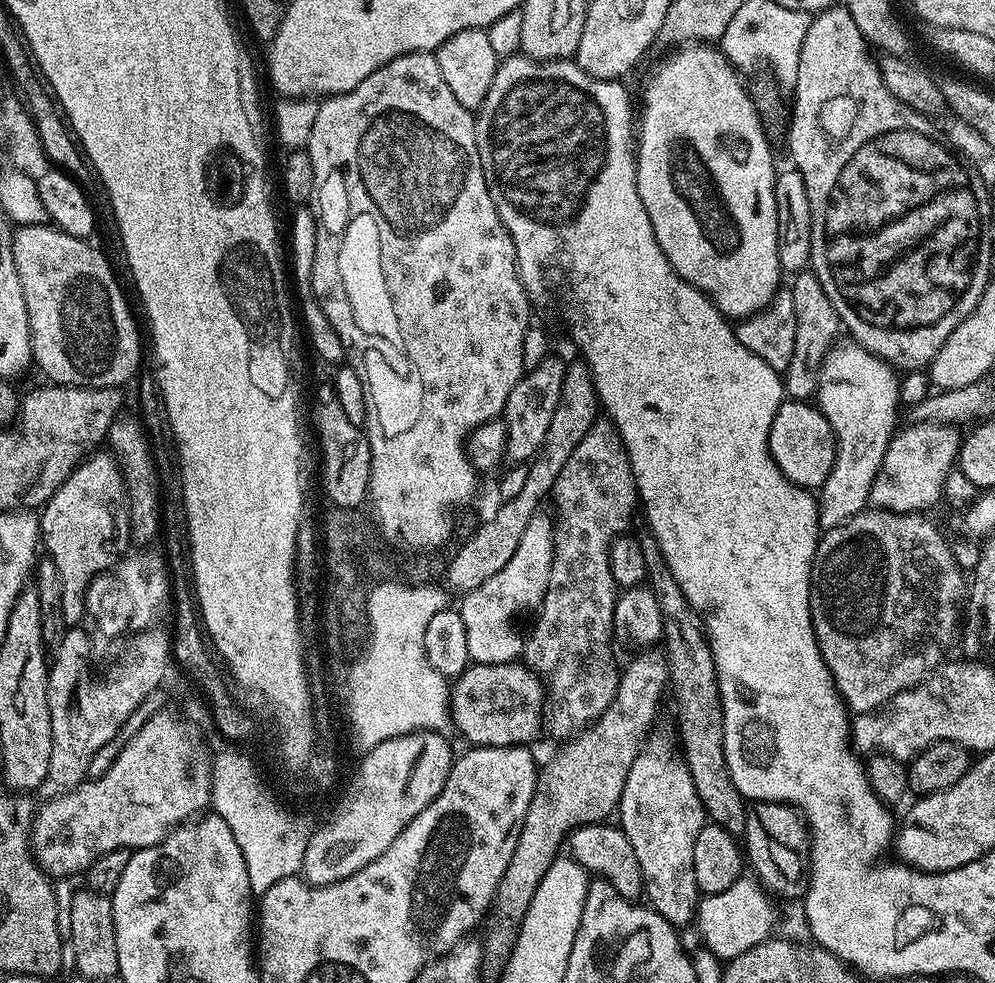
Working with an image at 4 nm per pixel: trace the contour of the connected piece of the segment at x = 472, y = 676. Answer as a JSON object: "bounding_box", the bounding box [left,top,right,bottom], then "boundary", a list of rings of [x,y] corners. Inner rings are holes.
{"bounding_box":[450,662,546,748],"boundary":[[[523,662],[510,664],[469,663],[450,688],[450,724],[478,748],[531,745],[542,736],[546,688],[541,677]]]}

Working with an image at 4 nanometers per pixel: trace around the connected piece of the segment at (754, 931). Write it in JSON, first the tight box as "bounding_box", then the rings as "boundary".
{"bounding_box":[698,874,776,962],"boundary":[[[748,874],[741,875],[740,880],[734,882],[730,890],[722,890],[722,894],[704,896],[698,904],[698,925],[704,931],[705,946],[714,955],[721,956],[721,961],[727,962],[750,950],[750,946],[758,946],[769,939],[776,920],[771,902],[769,893]]]}

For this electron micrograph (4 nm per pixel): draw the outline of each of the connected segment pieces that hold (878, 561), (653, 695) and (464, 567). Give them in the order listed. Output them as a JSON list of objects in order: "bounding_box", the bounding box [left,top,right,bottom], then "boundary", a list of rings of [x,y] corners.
[{"bounding_box":[810,506,966,713],"boundary":[[[875,506],[859,512],[842,526],[827,529],[821,535],[816,545],[816,556],[812,559],[812,575],[810,577],[810,614],[812,625],[816,631],[816,641],[820,647],[822,658],[834,678],[836,688],[840,692],[840,699],[849,713],[874,712],[883,708],[889,700],[893,700],[900,692],[920,684],[941,664],[945,663],[948,647],[955,645],[958,640],[958,629],[962,624],[962,605],[966,600],[966,572],[960,569],[948,540],[928,521],[927,515],[919,512],[887,512],[884,508]]]},{"bounding_box":[482,646,670,958],"boundary":[[[656,646],[641,652],[644,653],[634,657],[619,673],[616,697],[610,702],[610,706],[607,706],[605,712],[567,742],[561,743],[560,753],[545,768],[543,765],[537,771],[534,798],[530,798],[530,810],[526,810],[526,818],[518,834],[518,846],[514,846],[514,858],[510,858],[510,866],[506,866],[506,874],[502,874],[502,882],[496,891],[494,906],[502,916],[497,918],[487,940],[486,938],[484,940],[482,947],[485,957],[506,958],[511,955],[514,936],[510,928],[515,929],[523,921],[546,870],[550,870],[550,866],[558,858],[559,852],[556,851],[562,848],[569,834],[583,824],[607,821],[611,817],[608,815],[611,812],[613,815],[619,809],[622,790],[626,786],[626,774],[630,774],[630,766],[634,766],[634,758],[638,758],[640,749],[644,747],[653,731],[652,722],[656,718],[656,711],[660,708],[660,695],[666,692],[670,684],[667,655]]]},{"bounding_box":[447,362,598,594],"boundary":[[[583,362],[569,363],[564,369],[564,381],[562,382],[562,398],[558,398],[558,407],[554,409],[550,427],[546,430],[546,438],[542,438],[542,446],[532,456],[528,464],[528,477],[519,494],[514,498],[503,501],[476,528],[472,540],[468,540],[452,556],[448,564],[447,587],[457,594],[463,594],[482,586],[486,578],[498,574],[510,558],[514,558],[514,550],[518,550],[518,542],[522,542],[522,534],[526,534],[526,526],[530,526],[530,518],[534,518],[541,511],[540,503],[547,501],[552,494],[552,488],[556,485],[558,474],[562,474],[562,466],[570,462],[570,454],[586,438],[586,434],[597,423],[598,401],[596,399],[596,387],[592,381],[592,375],[588,365]]]}]

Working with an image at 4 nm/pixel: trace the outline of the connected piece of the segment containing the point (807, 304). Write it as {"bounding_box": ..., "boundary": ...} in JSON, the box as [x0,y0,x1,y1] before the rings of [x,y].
{"bounding_box":[782,270,842,402],"boundary":[[[805,270],[795,273],[793,280],[796,281],[790,285],[790,291],[794,298],[794,319],[798,327],[794,333],[794,359],[783,372],[782,379],[784,391],[791,399],[808,402],[815,397],[824,359],[837,343],[836,335],[842,332],[842,325],[838,310],[834,310],[834,302],[826,298],[826,290],[822,290],[822,282],[818,280],[815,272]]]}

